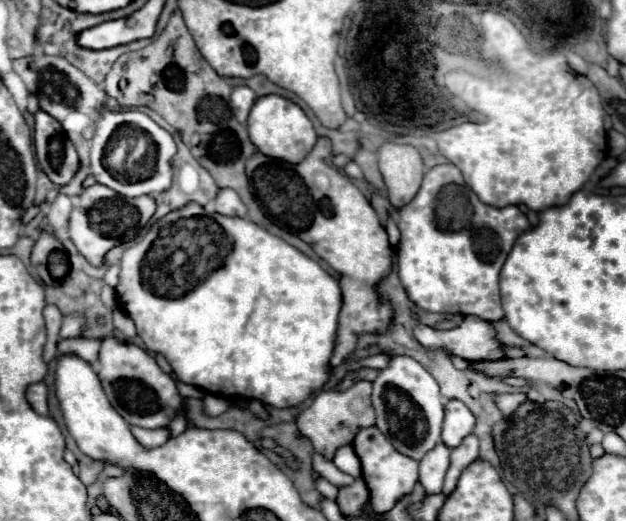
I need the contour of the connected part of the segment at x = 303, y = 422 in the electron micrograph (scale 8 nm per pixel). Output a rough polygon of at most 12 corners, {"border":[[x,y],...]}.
{"border":[[372,381],[320,391],[298,431],[332,459],[374,425]]}

